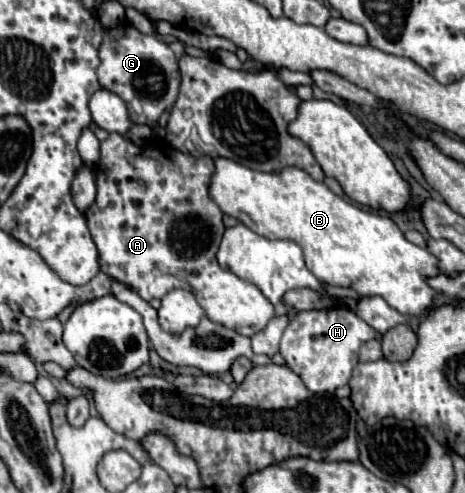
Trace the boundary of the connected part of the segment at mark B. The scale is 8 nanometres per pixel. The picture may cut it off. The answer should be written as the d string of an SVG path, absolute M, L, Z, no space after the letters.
M228 158L214 160L214 172L208 192L210 198L220 206L222 214L238 218L256 234L270 240L286 238L300 244L304 250L304 262L318 280L334 286L352 288L362 296L382 296L394 310L402 314L418 316L430 308L434 290L426 284L426 278L440 272L436 266L436 258L426 248L408 242L388 214L380 215L346 202L344 198L336 196L326 184L312 180L306 172L298 168L284 168L280 172L258 172Z

